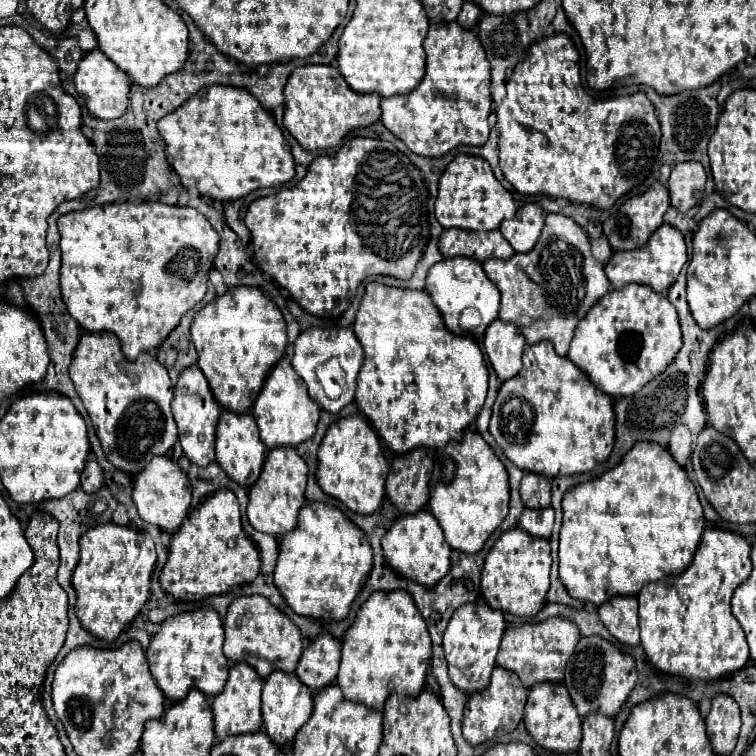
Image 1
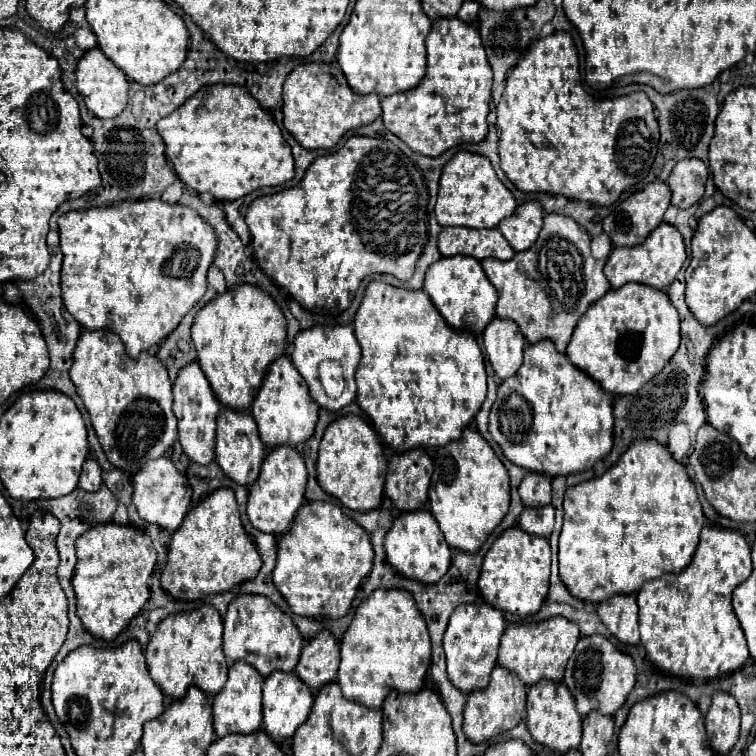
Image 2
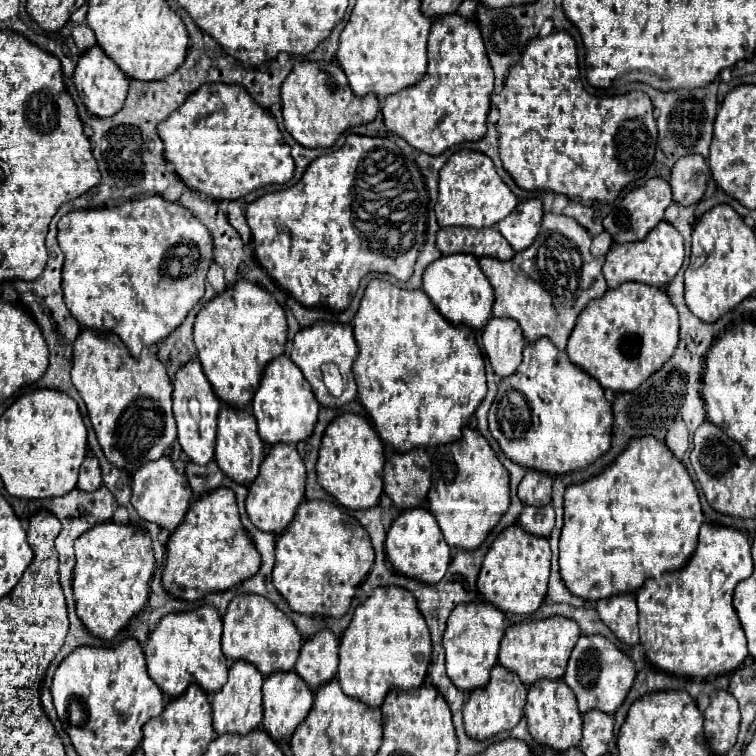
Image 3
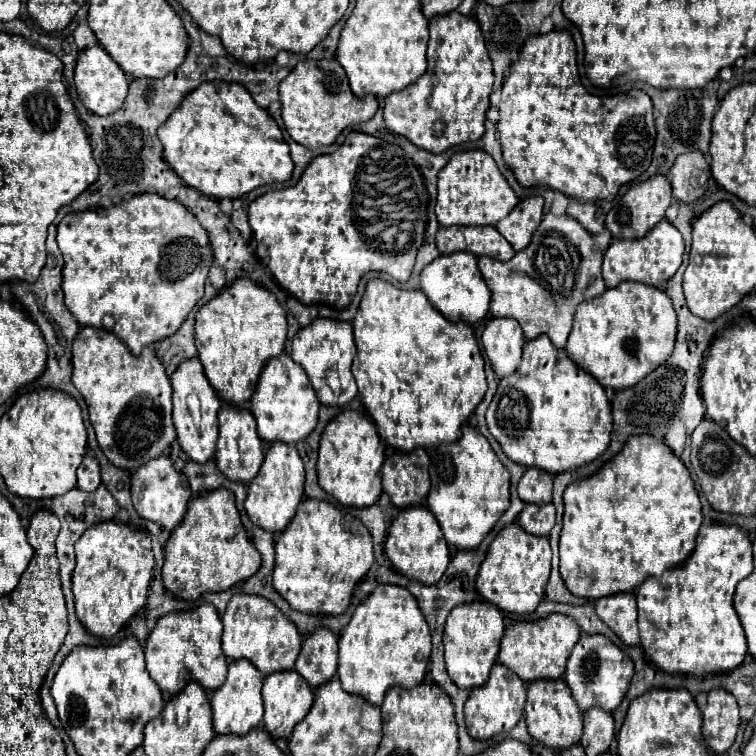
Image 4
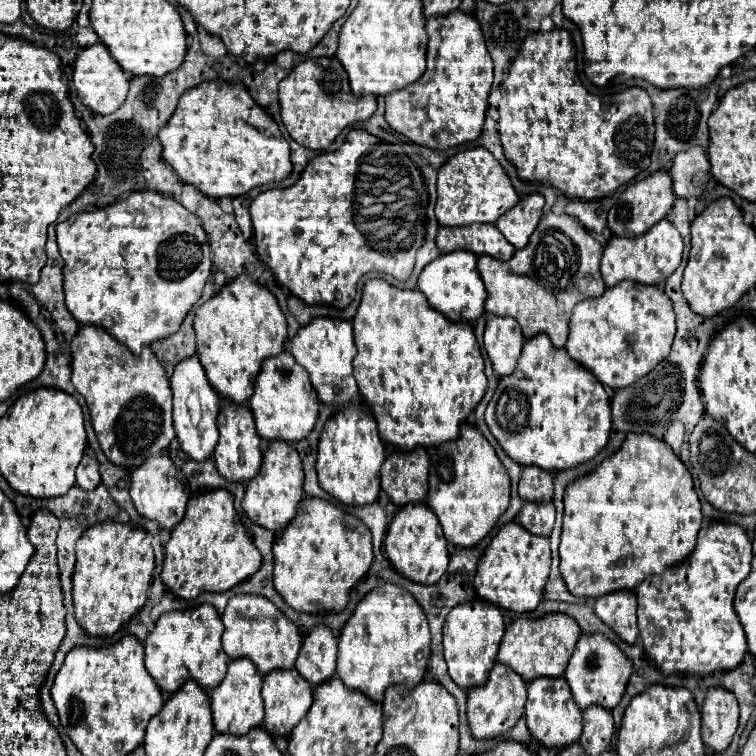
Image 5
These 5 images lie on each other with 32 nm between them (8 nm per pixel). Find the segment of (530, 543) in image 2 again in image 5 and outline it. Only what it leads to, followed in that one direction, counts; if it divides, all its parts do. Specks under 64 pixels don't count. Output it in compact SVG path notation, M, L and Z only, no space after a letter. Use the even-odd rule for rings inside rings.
M510 522L500 528L496 538L486 548L476 572L476 592L482 600L496 604L502 610L532 612L544 596L544 586L550 574L550 544L544 536L532 536L520 524Z

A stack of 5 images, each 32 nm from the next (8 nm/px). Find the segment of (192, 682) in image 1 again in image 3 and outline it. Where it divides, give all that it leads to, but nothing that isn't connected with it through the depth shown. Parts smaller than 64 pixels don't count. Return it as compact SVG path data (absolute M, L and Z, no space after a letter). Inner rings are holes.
M202 606L190 612L164 616L146 644L146 664L150 678L164 694L180 696L188 684L200 686L204 692L218 692L228 676L228 660L220 648L222 618L212 606Z

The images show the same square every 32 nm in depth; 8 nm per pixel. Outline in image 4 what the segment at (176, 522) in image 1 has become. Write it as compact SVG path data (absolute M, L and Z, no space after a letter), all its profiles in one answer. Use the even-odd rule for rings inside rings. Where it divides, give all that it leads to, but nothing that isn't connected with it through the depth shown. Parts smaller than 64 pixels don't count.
M166 456L148 460L146 464L142 464L134 474L132 474L132 504L136 508L136 512L140 514L140 518L150 520L160 524L166 530L174 530L184 514L186 514L186 506L190 500L190 488L188 488L188 480L184 474L180 474L172 460Z

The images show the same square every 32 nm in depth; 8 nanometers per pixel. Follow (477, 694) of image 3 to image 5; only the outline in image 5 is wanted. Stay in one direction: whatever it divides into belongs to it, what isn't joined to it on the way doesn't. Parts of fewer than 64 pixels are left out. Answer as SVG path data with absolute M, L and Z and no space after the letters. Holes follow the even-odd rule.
M496 662L490 672L488 682L468 692L466 716L468 716L468 726L470 726L472 736L496 738L508 732L524 716L524 704L526 704L526 682L516 672L512 672L512 668Z

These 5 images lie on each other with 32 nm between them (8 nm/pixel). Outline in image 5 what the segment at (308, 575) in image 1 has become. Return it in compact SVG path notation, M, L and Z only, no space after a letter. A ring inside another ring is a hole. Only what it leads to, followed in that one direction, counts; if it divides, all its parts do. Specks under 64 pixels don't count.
M304 498L294 520L274 540L274 588L298 612L342 612L350 600L350 590L366 576L372 560L372 534L356 516L342 512L328 500Z

